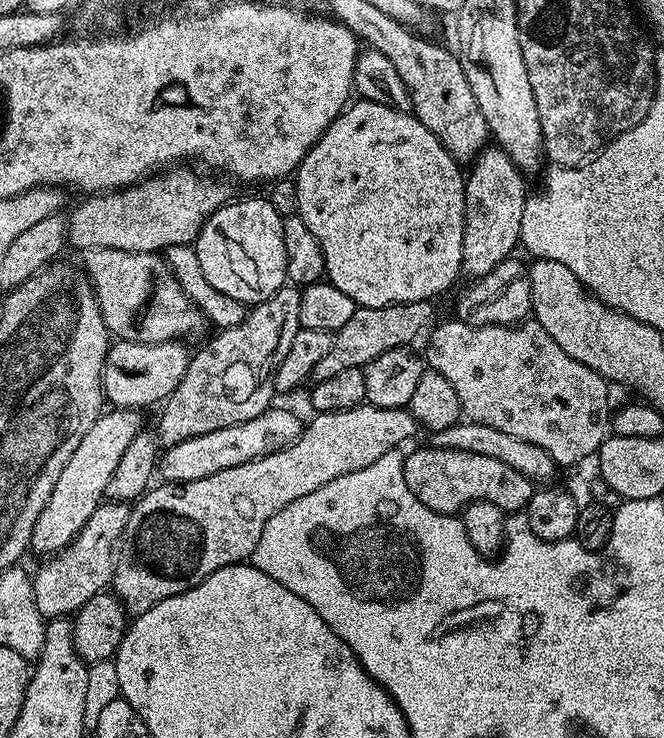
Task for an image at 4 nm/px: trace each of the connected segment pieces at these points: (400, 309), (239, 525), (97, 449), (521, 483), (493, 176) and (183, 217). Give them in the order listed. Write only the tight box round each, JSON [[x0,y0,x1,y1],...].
[[311,300,434,381],[110,402,418,617],[31,408,145,558],[404,446,534,516],[462,146,530,278],[66,166,229,253]]

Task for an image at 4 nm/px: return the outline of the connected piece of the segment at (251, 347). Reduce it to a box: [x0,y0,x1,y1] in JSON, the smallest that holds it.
[154,286,301,448]

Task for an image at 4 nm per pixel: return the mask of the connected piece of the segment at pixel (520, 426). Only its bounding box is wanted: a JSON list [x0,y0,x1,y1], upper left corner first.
[426,318,610,466]

